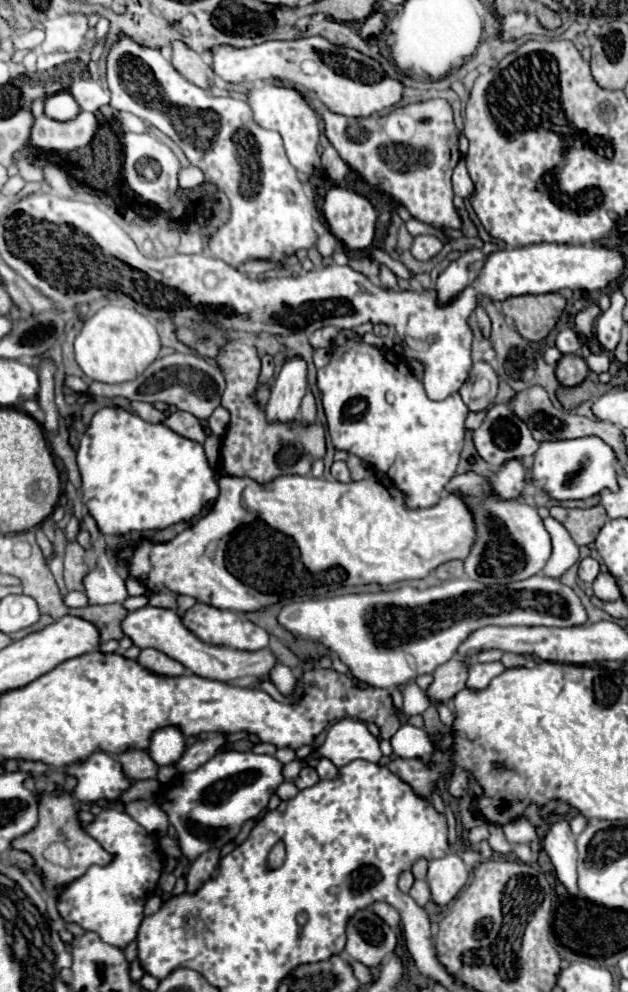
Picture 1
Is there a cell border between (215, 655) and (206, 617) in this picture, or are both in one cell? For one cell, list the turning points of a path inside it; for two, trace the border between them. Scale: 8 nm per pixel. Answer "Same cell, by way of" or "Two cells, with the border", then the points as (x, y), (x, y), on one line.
Two cells, with the border (182, 618), (183, 624), (197, 638), (200, 638), (207, 644), (246, 651), (255, 651), (271, 646)

